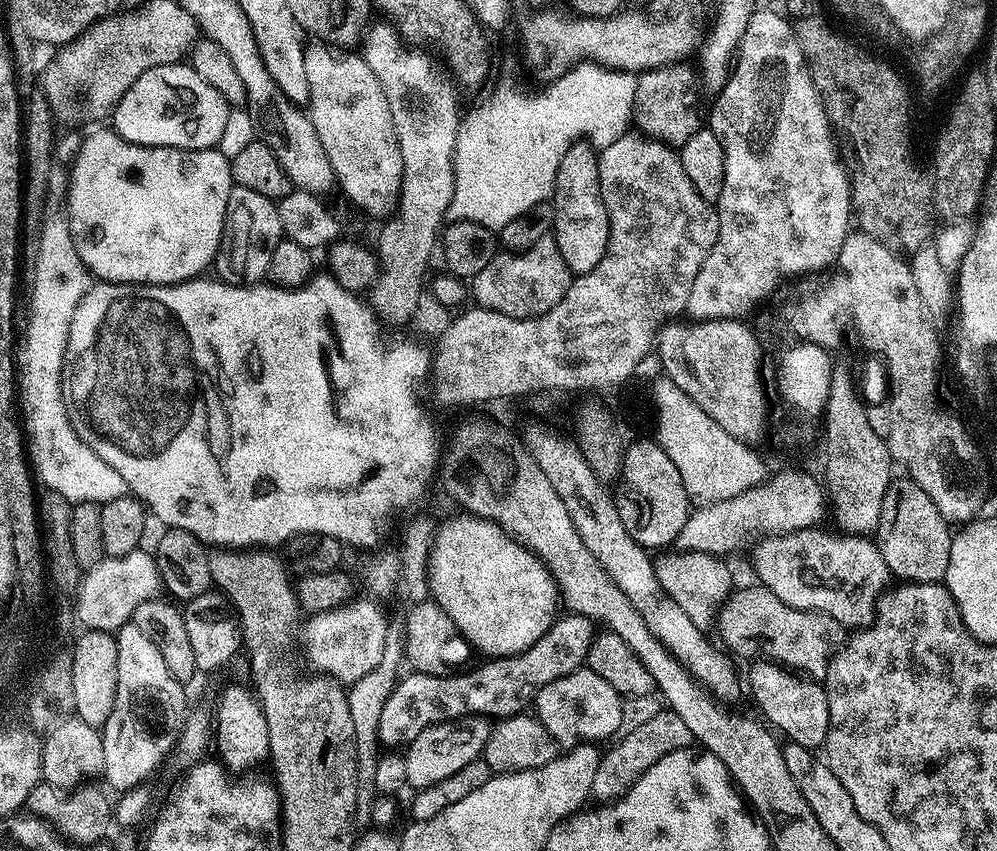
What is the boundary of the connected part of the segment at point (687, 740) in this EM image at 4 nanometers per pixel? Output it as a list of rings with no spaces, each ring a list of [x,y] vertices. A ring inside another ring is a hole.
[[[671,710],[663,711],[646,717],[637,728],[630,729],[628,733],[625,731],[615,741],[617,744],[601,755],[592,787],[595,799],[600,799],[600,802],[619,800],[628,793],[630,786],[634,786],[634,782],[638,782],[638,778],[642,778],[642,774],[646,774],[646,770],[650,770],[650,766],[654,766],[654,762],[658,762],[658,758],[666,758],[666,754],[674,750],[693,747],[694,741],[686,722],[682,722],[682,718],[678,718],[678,714]]]

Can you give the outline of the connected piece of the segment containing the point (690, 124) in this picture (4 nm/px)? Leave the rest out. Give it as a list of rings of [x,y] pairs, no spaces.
[[[677,62],[663,68],[649,68],[647,72],[636,76],[636,89],[639,90],[640,96],[635,96],[633,113],[637,125],[648,130],[650,136],[675,148],[684,145],[702,127],[702,112],[700,116],[696,94],[696,76],[688,66],[687,63]]]

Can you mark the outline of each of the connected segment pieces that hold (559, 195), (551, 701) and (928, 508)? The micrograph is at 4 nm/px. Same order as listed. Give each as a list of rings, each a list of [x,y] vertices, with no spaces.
[[[587,139],[575,140],[562,154],[562,162],[558,166],[556,185],[552,188],[550,203],[554,210],[552,232],[556,237],[556,245],[566,258],[566,266],[573,274],[589,272],[602,262],[608,245],[608,215],[602,202],[600,183],[598,182],[597,149]]]
[[[581,666],[540,688],[534,697],[534,715],[556,739],[557,745],[567,750],[581,742],[601,742],[607,736],[615,737],[621,731],[620,723],[624,720],[623,703],[625,701],[620,693],[610,686],[610,682],[606,682],[606,678],[598,678],[598,674]]]
[[[911,478],[893,479],[882,502],[880,522],[874,533],[874,543],[880,549],[889,573],[897,581],[914,584],[938,584],[950,566],[950,546],[954,535],[949,521],[938,510],[938,506],[922,490],[922,486]]]

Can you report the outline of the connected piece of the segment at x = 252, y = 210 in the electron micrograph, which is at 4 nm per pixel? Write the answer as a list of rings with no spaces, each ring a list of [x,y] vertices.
[[[233,187],[226,206],[224,236],[216,251],[215,275],[225,284],[251,286],[263,281],[268,274],[274,246],[278,246],[282,239],[285,239],[285,234],[277,201],[266,198],[266,194],[257,194],[254,190]]]

